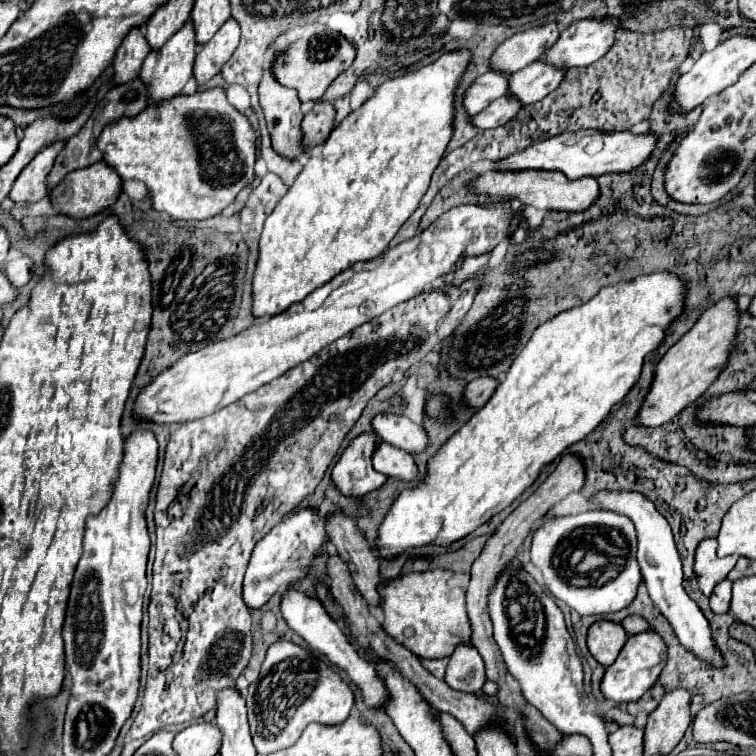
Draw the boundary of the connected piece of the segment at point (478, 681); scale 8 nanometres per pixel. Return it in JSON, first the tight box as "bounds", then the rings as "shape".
{"bounds":[445,641,485,693],"shape":[[[471,641],[459,643],[451,653],[445,683],[457,691],[473,693],[481,689],[485,681],[485,663],[477,647]]]}

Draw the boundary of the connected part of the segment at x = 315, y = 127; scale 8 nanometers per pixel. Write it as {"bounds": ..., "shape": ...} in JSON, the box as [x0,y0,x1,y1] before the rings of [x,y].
{"bounds":[301,101,335,151],"shape":[[[317,101],[313,111],[309,111],[301,123],[305,151],[327,141],[327,135],[333,129],[333,121],[335,121],[335,107],[327,101]]]}

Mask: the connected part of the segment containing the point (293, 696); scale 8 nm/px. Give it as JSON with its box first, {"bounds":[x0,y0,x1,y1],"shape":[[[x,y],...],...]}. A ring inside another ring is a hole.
{"bounds":[245,641,353,755],"shape":[[[277,641],[267,649],[261,675],[249,685],[245,701],[253,745],[259,755],[269,755],[293,745],[309,723],[341,725],[347,721],[353,707],[353,691],[315,653],[289,641]]]}

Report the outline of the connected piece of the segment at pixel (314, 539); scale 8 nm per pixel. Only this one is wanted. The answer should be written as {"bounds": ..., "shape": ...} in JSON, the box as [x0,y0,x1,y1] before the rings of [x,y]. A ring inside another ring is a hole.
{"bounds":[243,507,333,609],"shape":[[[297,507],[255,545],[243,581],[243,599],[249,607],[261,609],[277,591],[293,587],[309,573],[319,551],[327,543],[325,527],[331,517],[333,513],[321,513],[313,507]]]}

